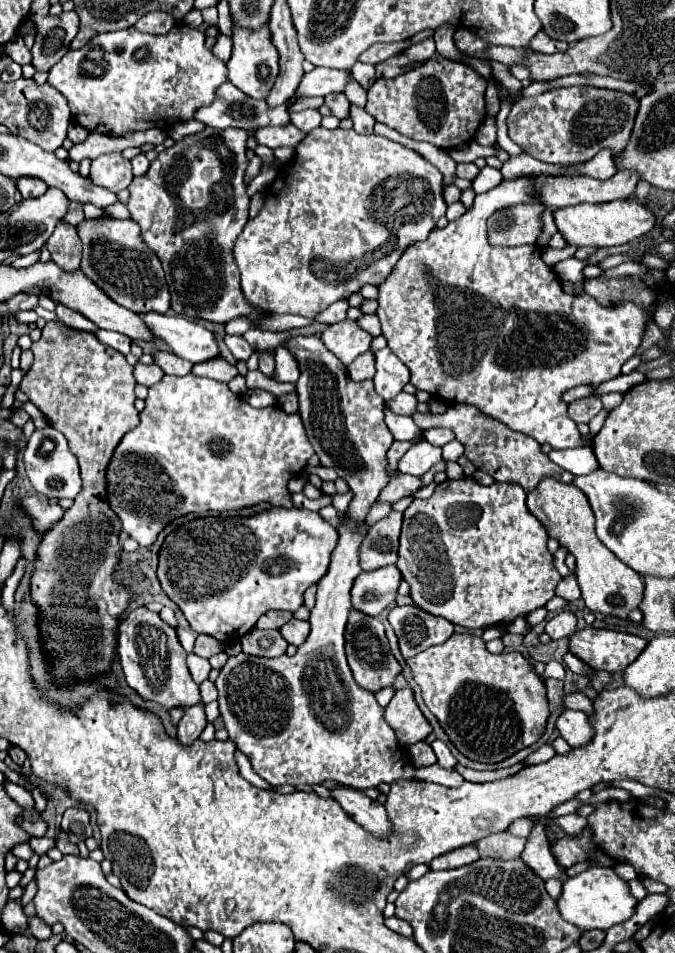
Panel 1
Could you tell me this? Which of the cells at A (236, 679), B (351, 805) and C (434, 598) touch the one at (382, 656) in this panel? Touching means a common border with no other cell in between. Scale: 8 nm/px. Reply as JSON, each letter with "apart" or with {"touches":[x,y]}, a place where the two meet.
{"A":{"touches":[347,659]},"B":"apart","C":"apart"}

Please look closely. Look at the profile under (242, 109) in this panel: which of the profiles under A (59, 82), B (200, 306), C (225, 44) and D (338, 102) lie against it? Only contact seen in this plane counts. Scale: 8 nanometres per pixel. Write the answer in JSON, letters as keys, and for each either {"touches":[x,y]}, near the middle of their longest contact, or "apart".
{"A":{"touches":[211,99]},"B":{"touches":[230,127]},"C":"apart","D":"apart"}

